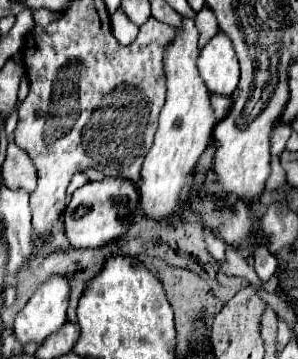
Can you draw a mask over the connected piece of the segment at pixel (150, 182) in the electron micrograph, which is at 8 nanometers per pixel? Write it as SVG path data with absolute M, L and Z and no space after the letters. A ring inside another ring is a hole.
M184 17L184 27L176 31L174 43L166 49L166 83L168 83L168 97L164 109L158 119L158 131L154 135L152 149L148 151L142 171L140 171L140 207L144 215L156 223L172 217L180 211L180 193L184 189L186 177L194 173L194 167L204 153L212 129L216 125L212 105L210 105L210 91L202 81L198 67L198 31L194 21Z

